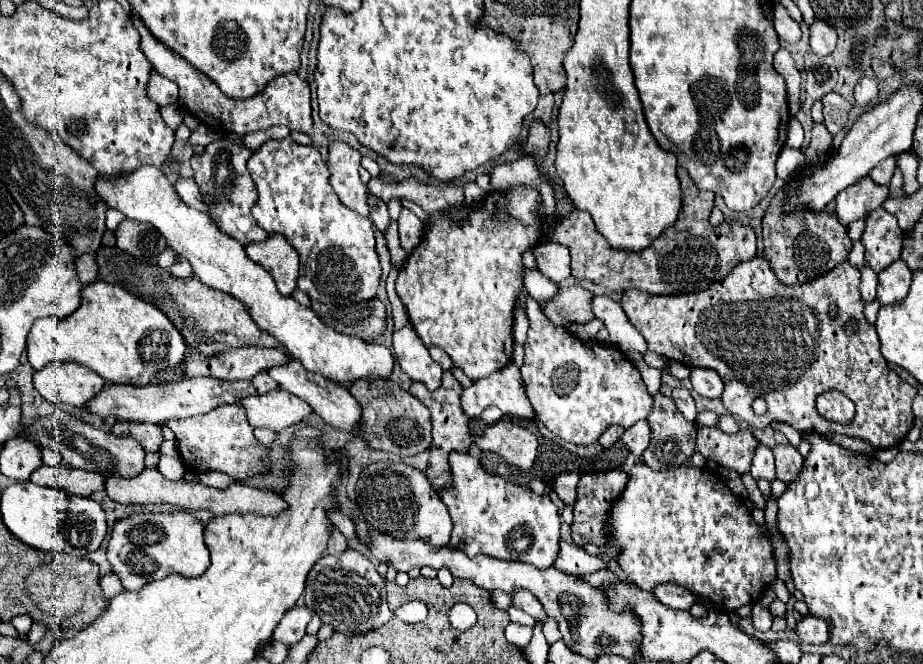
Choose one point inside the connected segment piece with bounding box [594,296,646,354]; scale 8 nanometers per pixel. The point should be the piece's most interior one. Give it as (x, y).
(624, 336)

